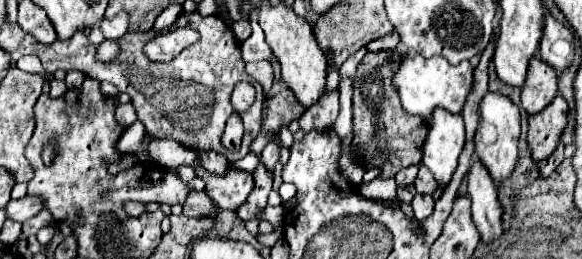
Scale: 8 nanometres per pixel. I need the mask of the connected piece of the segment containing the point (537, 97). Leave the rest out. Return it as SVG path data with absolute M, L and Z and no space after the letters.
M532 57L528 63L526 81L522 85L522 109L532 115L542 111L558 93L558 75L556 71L538 57Z

